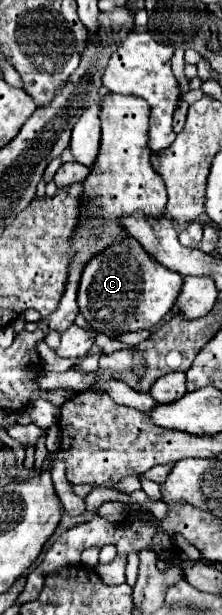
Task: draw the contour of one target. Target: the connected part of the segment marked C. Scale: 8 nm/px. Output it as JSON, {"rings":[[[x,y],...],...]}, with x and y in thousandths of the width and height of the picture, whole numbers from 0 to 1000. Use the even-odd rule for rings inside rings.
{"rings":[[[559,389],[550,395],[477,402],[387,428],[369,447],[351,467],[360,509],[405,532],[486,548],[568,538],[694,535],[766,509],[820,467],[820,450],[694,424],[613,389]]]}

